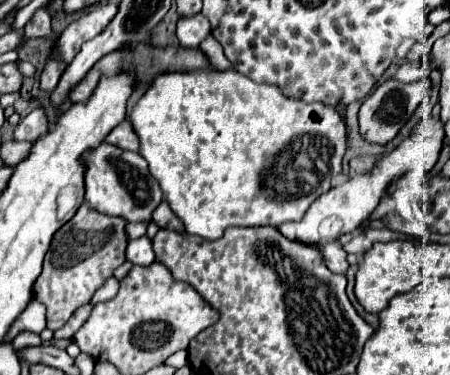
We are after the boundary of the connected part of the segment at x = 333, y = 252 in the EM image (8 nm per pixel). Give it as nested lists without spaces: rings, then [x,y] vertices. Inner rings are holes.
[[[333,241],[333,243],[327,243],[321,247],[321,253],[325,257],[325,263],[327,267],[333,271],[333,273],[339,273],[339,275],[345,275],[347,269],[349,269],[349,263],[347,263],[347,253],[341,249],[341,243],[339,241]]]

